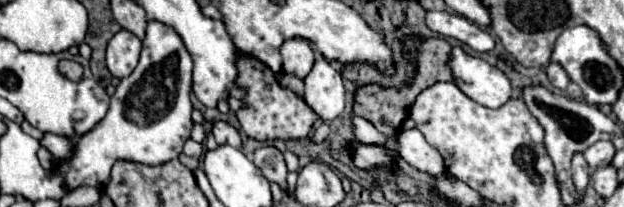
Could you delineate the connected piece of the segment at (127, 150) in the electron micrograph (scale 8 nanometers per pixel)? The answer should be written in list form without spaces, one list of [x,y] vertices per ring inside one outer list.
[[[151,20],[139,64],[131,76],[123,78],[117,86],[109,112],[77,140],[71,158],[57,164],[67,190],[75,190],[79,186],[105,188],[115,160],[131,160],[149,166],[175,160],[183,152],[183,144],[187,142],[193,126],[191,70],[193,60],[179,34],[171,26]]]

